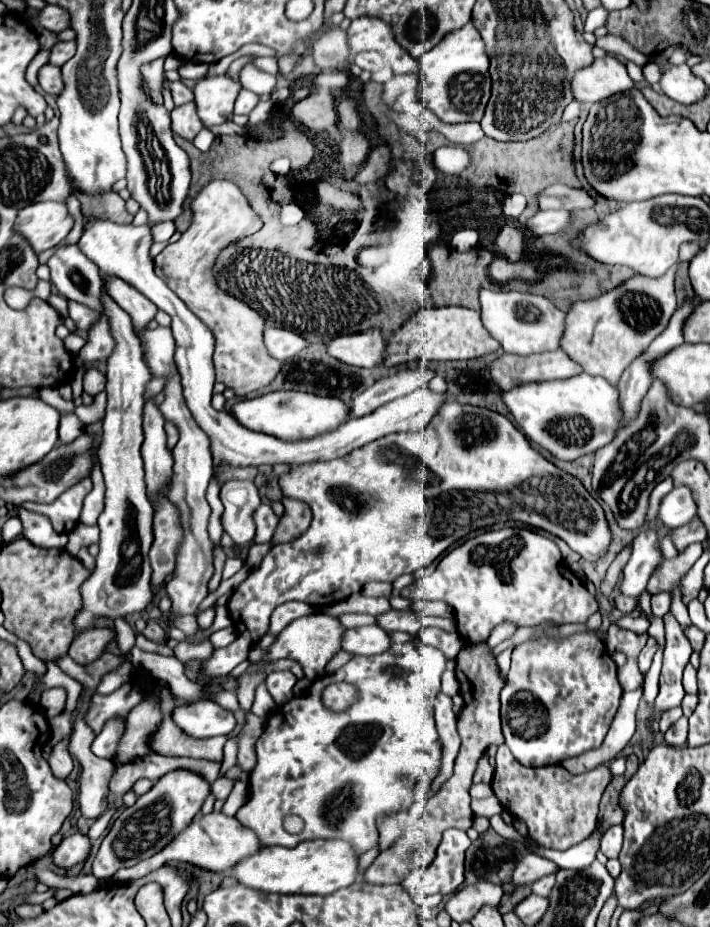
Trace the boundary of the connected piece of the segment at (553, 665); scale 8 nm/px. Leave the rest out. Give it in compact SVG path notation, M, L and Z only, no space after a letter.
M589 630L569 638L539 638L515 646L507 682L501 690L501 722L505 744L523 766L540 767L561 764L583 752L599 748L611 720L619 708L621 686L617 682L617 664L605 644Z

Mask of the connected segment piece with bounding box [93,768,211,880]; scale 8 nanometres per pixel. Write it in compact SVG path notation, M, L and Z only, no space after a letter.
M173 770L159 778L153 788L139 796L137 802L121 812L121 816L111 826L109 834L103 838L101 848L93 862L93 876L99 880L113 878L113 874L121 868L135 866L141 860L151 858L167 844L171 844L183 828L187 828L193 818L201 812L205 798L211 794L211 784L191 770Z

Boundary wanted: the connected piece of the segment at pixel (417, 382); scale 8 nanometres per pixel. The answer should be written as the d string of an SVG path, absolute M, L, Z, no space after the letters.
M419 366L417 370L401 370L385 380L375 382L371 388L367 388L363 394L359 394L351 400L351 418L367 416L367 414L375 412L379 406L383 406L395 398L401 398L419 386L427 386L433 376L435 376L435 372L431 372L425 366Z

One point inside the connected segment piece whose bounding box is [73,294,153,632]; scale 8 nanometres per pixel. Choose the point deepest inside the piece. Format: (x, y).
(119, 585)

